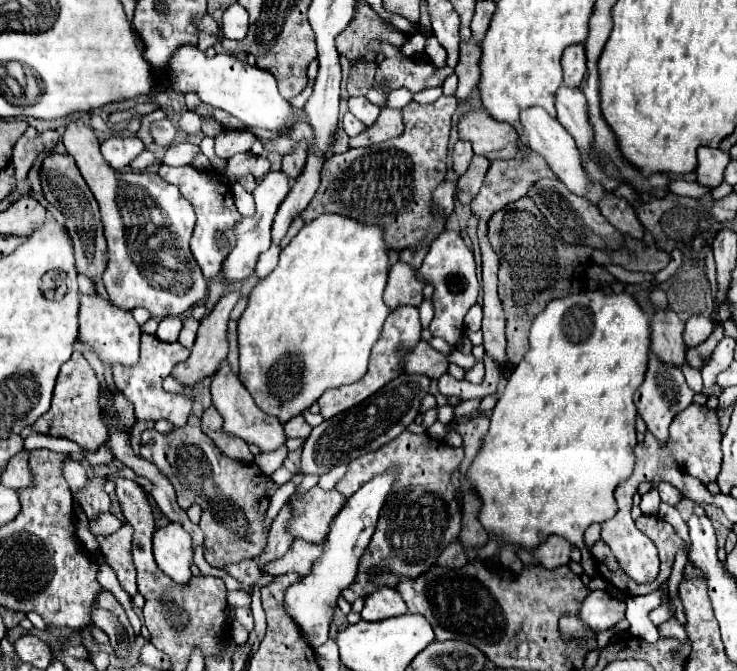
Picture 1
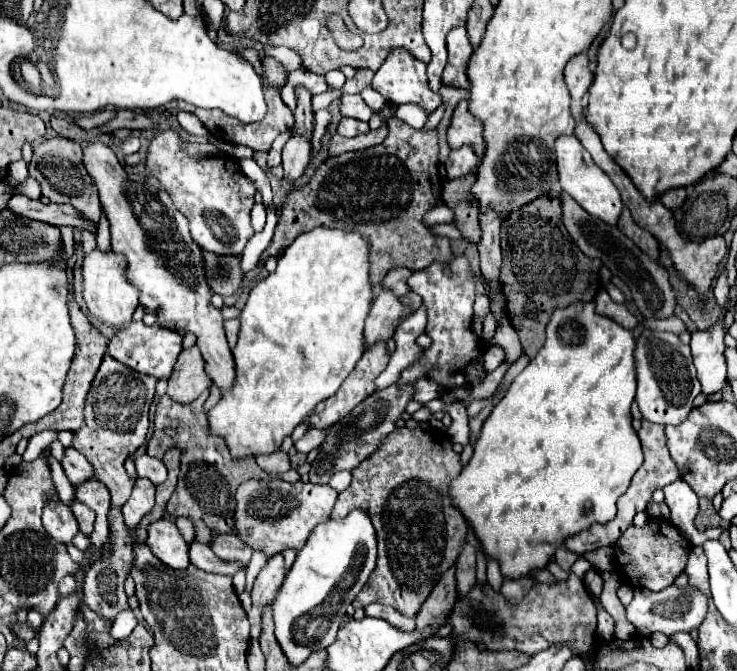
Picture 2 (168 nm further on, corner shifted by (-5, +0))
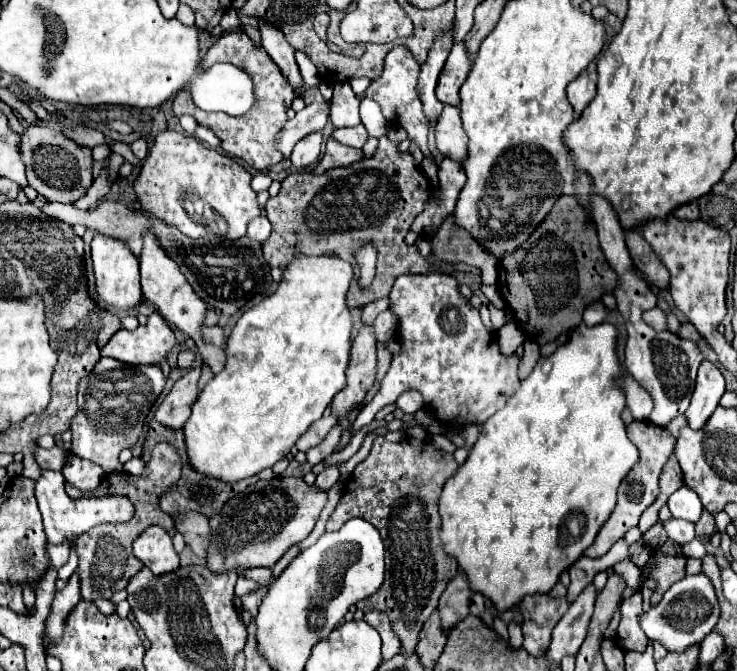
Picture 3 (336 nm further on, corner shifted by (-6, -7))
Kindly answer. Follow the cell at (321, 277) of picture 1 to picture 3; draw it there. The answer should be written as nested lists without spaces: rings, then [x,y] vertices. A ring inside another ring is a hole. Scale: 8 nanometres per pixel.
[[[295,254],[283,268],[283,280],[277,290],[237,320],[227,340],[227,364],[199,394],[183,428],[189,464],[195,470],[223,482],[237,482],[259,474],[285,458],[299,436],[323,416],[333,396],[345,386],[353,344],[353,316],[347,308],[351,282],[353,268],[349,262],[339,260],[339,256]]]

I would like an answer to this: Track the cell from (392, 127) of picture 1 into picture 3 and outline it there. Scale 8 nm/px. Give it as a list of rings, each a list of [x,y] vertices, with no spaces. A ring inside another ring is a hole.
[[[329,138],[327,140],[327,150],[325,150],[325,156],[321,158],[321,162],[317,164],[315,172],[323,174],[325,170],[329,168],[337,168],[337,166],[349,166],[353,162],[359,162],[363,158],[363,150],[357,150],[357,148],[351,148],[351,146],[345,146],[345,144],[339,144],[337,140]]]

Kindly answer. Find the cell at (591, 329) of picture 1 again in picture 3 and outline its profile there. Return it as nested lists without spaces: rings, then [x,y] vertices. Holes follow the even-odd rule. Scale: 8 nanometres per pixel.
[[[609,322],[597,324],[593,328],[581,324],[579,328],[569,330],[569,340],[565,344],[561,344],[551,356],[541,358],[537,362],[537,366],[533,368],[533,372],[521,382],[519,390],[507,400],[505,408],[495,412],[483,424],[481,434],[479,434],[475,446],[471,448],[465,464],[459,466],[457,474],[453,478],[449,478],[447,484],[443,486],[443,492],[439,498],[439,514],[441,514],[441,522],[443,522],[441,540],[445,546],[445,552],[449,552],[451,556],[457,558],[459,568],[463,568],[463,572],[471,584],[471,590],[487,596],[499,612],[513,608],[527,594],[549,592],[559,582],[561,572],[567,570],[585,552],[585,548],[589,548],[595,542],[599,528],[611,516],[611,508],[615,506],[617,488],[619,488],[623,476],[627,476],[627,472],[639,462],[639,452],[629,442],[627,428],[621,420],[621,412],[627,408],[627,404],[625,404],[625,392],[617,384],[617,380],[621,380],[621,376],[623,376],[621,362],[617,356],[617,340],[619,340],[617,328]]]

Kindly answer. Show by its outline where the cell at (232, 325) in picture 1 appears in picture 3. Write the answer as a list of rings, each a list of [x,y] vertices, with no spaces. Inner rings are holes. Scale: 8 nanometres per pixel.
[[[220,326],[203,328],[203,338],[205,338],[207,342],[215,344],[216,346],[222,348],[226,347],[227,340],[225,339],[224,336],[224,328]]]

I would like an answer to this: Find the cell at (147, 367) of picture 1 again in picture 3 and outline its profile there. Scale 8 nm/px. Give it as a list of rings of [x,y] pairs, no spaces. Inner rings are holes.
[[[153,312],[149,316],[147,326],[139,326],[137,330],[119,330],[101,350],[103,356],[115,358],[125,364],[157,364],[161,366],[163,360],[175,348],[175,334],[171,326]]]

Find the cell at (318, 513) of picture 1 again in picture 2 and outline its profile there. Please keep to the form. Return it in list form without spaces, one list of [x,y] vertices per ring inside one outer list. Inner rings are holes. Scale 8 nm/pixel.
[[[280,477],[270,479],[250,479],[242,483],[236,491],[236,511],[234,511],[234,529],[236,535],[250,545],[254,551],[264,551],[266,559],[284,549],[302,549],[306,537],[318,523],[330,519],[332,507],[338,493],[330,485],[314,483],[286,483]]]

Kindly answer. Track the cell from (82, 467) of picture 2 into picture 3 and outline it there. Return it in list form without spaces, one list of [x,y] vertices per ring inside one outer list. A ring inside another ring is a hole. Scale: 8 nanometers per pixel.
[[[37,448],[35,450],[35,460],[39,462],[39,466],[43,470],[55,470],[55,472],[61,472],[63,466],[67,464],[67,450],[65,448],[51,448],[51,450],[43,450],[43,448]]]

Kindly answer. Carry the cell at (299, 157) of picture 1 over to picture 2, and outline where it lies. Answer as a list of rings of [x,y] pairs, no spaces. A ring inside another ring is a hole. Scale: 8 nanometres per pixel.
[[[298,87],[296,89],[296,109],[294,109],[294,117],[296,117],[296,135],[304,135],[304,137],[312,137],[312,127],[314,127],[314,111],[312,111],[312,95],[308,89]]]

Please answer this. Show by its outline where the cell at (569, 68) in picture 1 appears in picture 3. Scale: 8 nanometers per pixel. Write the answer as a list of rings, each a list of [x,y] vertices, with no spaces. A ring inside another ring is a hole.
[[[581,72],[569,86],[567,86],[567,98],[571,106],[575,108],[575,116],[583,112],[583,108],[595,98],[595,82],[587,76],[587,72]]]

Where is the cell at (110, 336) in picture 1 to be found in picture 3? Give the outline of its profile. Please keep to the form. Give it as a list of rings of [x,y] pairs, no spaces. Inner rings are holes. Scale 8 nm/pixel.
[[[95,236],[91,242],[91,260],[97,284],[97,298],[107,308],[121,308],[127,312],[141,304],[143,294],[139,284],[139,262],[137,256],[127,248],[127,244],[123,244],[121,240],[113,240],[109,236]]]

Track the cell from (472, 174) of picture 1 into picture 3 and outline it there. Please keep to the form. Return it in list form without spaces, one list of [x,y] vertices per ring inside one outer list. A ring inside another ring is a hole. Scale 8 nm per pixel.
[[[453,216],[441,224],[439,232],[433,236],[433,254],[445,262],[465,262],[483,270],[485,286],[495,286],[497,282],[497,260],[483,248],[465,228],[459,228]]]

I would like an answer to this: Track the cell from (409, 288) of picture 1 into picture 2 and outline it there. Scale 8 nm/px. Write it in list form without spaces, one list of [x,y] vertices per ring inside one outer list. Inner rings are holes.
[[[382,291],[380,297],[372,303],[370,313],[366,317],[366,327],[364,327],[364,345],[370,347],[374,345],[374,341],[386,341],[394,335],[396,327],[400,325],[400,321],[404,321],[410,315],[410,311],[406,311],[406,305],[400,303],[398,297],[394,297],[394,293],[390,291]]]

